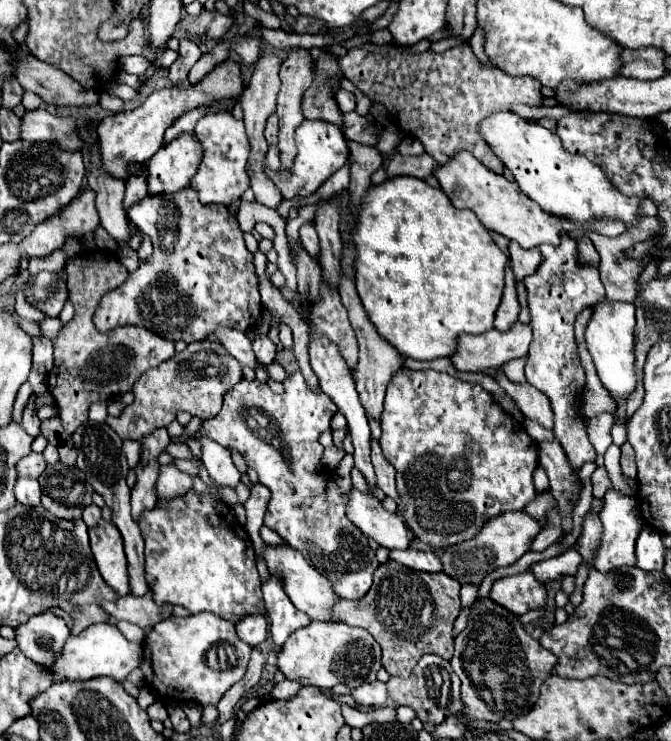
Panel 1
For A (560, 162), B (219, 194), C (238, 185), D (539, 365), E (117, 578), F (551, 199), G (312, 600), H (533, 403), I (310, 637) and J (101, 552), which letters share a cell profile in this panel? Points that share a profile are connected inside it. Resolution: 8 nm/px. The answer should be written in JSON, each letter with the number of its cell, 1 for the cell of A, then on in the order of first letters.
{"A":1,"B":2,"C":2,"D":3,"E":4,"F":1,"G":5,"H":6,"I":7,"J":4}

